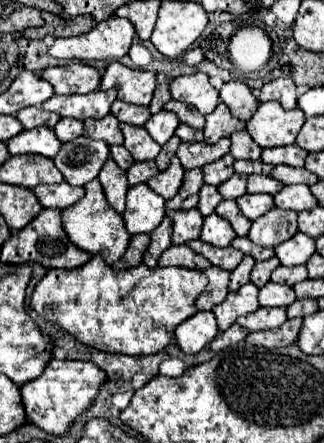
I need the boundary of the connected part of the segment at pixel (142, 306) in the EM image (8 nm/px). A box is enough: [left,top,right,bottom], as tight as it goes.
[31,256,207,354]

